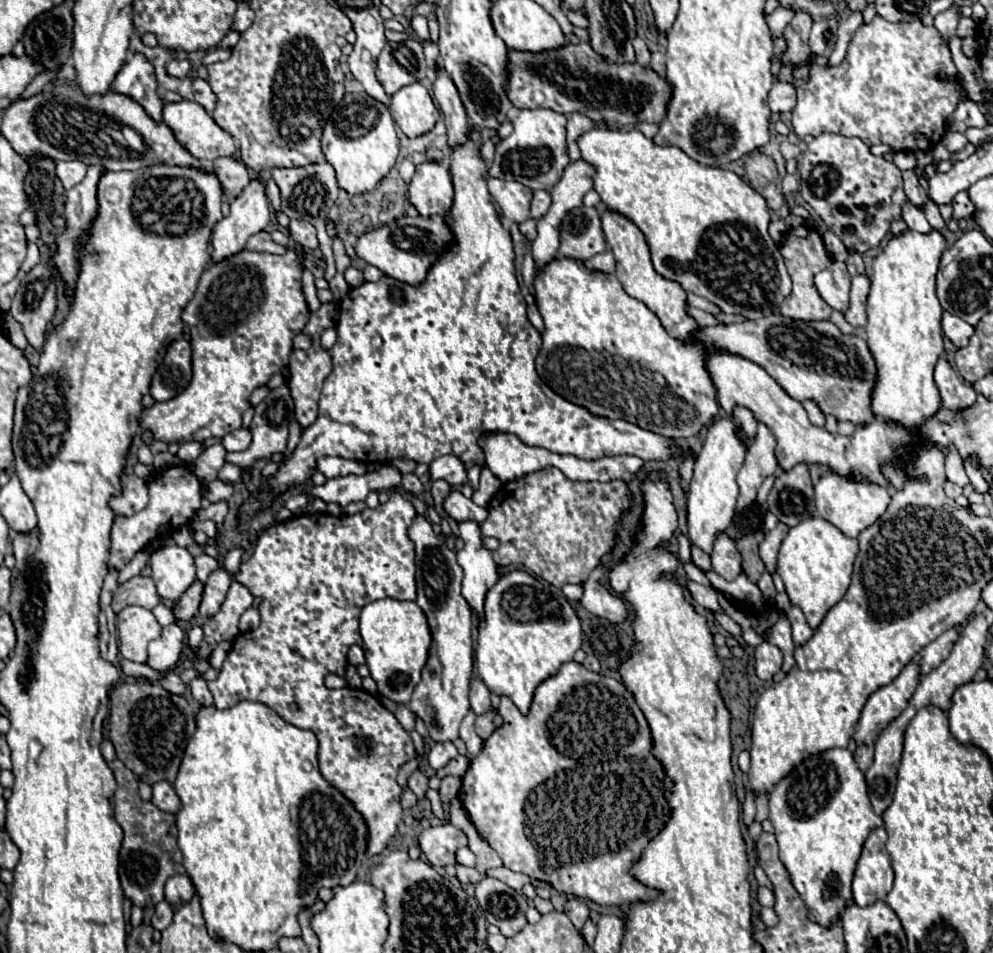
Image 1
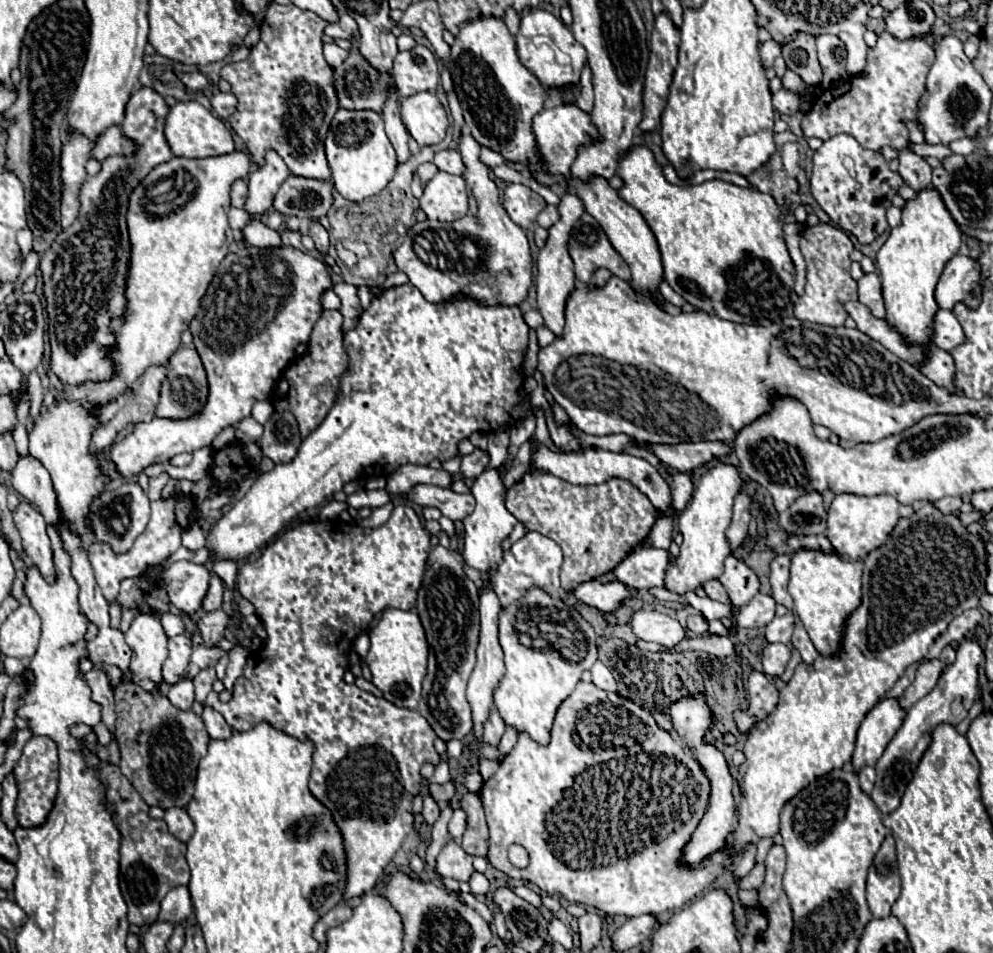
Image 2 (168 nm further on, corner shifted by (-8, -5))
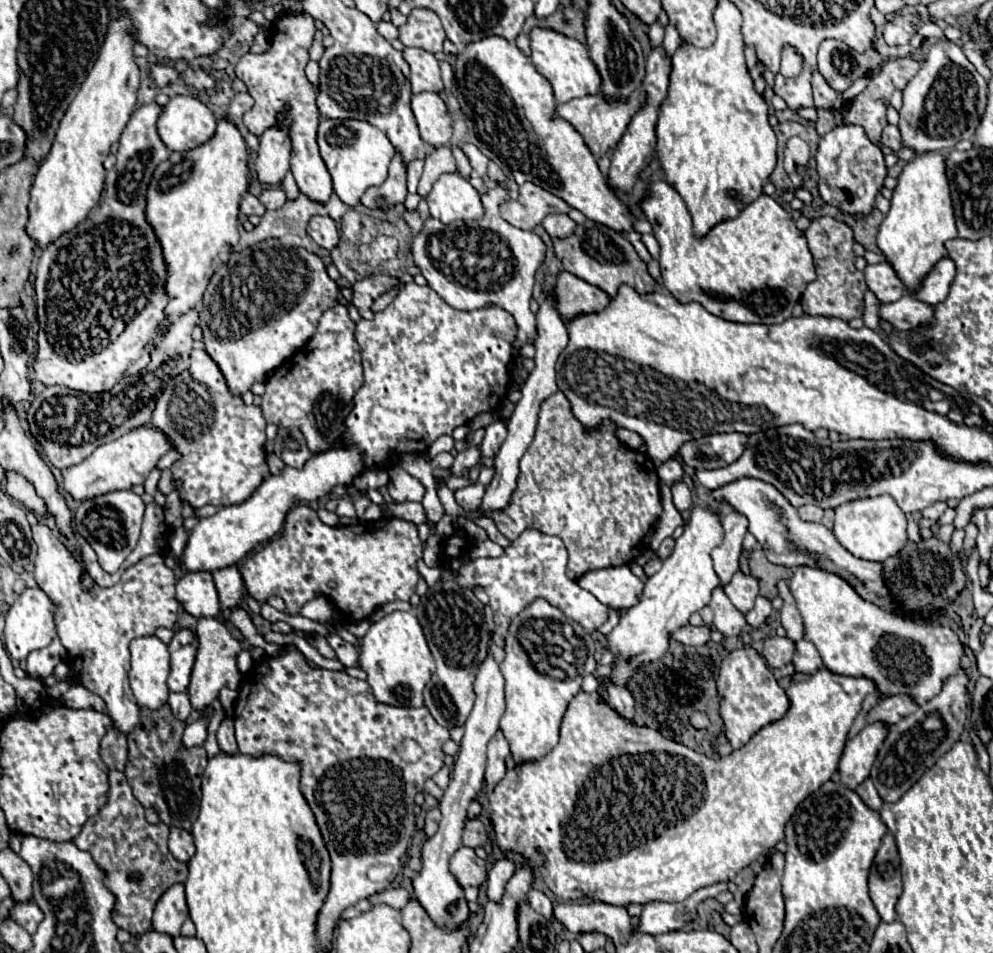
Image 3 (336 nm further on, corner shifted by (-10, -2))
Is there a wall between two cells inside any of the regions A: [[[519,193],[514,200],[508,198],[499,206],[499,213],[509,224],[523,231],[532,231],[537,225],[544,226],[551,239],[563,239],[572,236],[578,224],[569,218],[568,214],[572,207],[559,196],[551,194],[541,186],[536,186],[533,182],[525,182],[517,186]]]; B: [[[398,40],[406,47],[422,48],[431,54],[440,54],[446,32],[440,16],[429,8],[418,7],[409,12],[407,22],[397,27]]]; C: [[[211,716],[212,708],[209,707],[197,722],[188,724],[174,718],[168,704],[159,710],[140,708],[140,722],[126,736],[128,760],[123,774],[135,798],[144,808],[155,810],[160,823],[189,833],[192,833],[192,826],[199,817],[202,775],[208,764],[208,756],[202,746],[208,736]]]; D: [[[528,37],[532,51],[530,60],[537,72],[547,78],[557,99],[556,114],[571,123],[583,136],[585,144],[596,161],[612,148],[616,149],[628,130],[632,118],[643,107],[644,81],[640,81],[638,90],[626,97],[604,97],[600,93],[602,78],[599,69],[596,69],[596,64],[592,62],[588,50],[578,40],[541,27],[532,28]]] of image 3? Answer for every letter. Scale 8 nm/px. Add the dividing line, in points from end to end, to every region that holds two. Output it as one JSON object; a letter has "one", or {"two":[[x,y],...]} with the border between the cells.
{"A":{"two":[[567,214],[548,214],[542,220],[542,224]]},"B":"one","C":{"two":[[188,724],[182,731],[180,744],[183,747],[194,745],[201,747]]},"D":{"two":[[599,93],[586,93],[558,104]]}}

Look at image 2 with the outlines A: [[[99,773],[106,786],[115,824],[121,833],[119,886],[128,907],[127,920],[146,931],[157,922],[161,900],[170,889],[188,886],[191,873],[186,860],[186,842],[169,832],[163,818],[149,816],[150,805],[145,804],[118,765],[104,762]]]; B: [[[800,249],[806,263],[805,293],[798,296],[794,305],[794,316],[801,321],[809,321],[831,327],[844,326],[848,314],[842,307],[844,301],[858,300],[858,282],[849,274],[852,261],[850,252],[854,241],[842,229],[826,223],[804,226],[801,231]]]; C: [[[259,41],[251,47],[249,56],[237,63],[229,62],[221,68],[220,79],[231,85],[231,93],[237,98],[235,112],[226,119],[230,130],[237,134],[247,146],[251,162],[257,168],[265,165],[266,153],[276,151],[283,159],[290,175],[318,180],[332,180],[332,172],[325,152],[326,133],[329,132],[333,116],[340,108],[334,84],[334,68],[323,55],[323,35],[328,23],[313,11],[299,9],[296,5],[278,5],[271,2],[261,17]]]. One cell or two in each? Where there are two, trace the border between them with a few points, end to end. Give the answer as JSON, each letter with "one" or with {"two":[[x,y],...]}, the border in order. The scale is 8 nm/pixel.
{"A":"one","B":"one","C":"one"}

